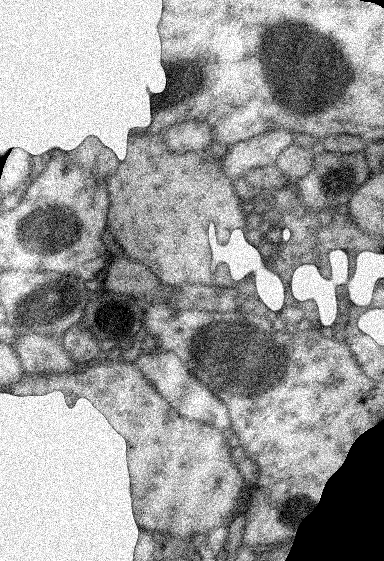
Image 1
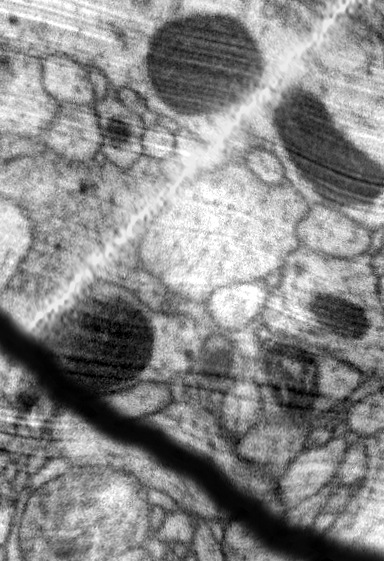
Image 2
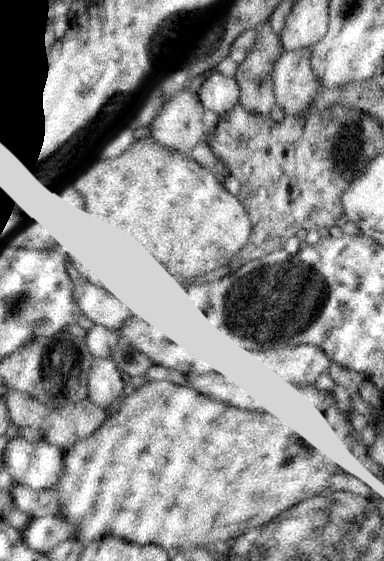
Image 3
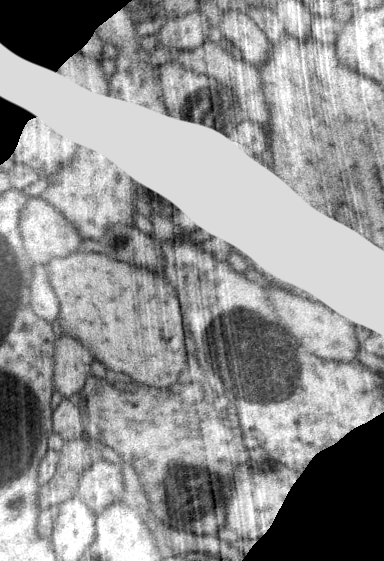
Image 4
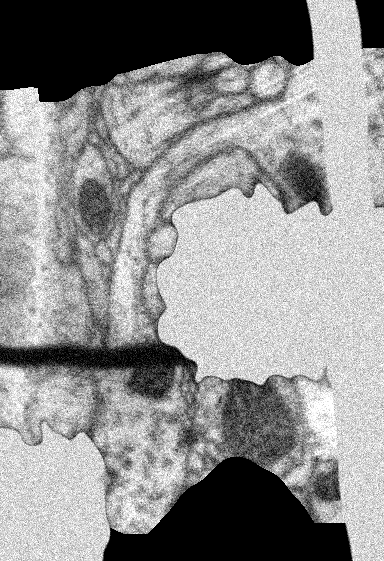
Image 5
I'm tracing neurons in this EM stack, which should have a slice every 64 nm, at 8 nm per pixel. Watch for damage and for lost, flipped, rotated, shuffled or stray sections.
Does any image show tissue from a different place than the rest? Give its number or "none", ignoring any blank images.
none

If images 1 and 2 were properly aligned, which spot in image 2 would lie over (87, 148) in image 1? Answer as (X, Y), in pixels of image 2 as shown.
(340, 236)

